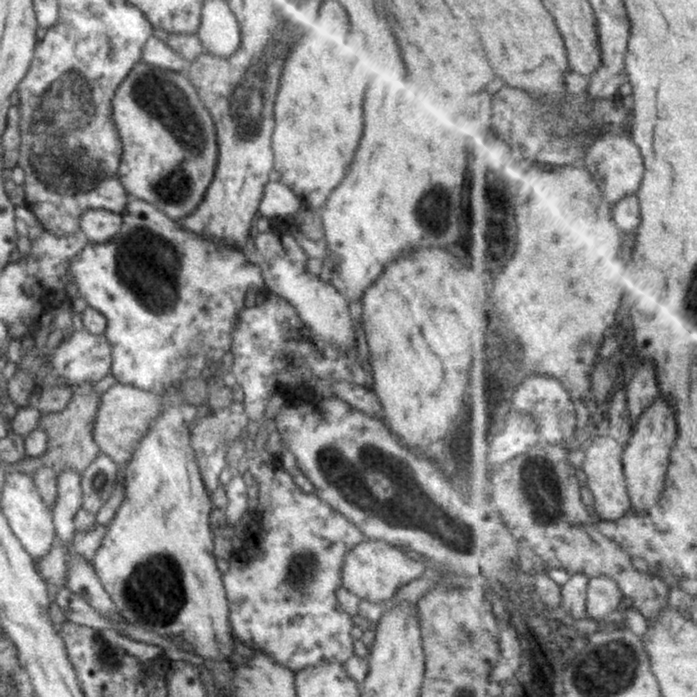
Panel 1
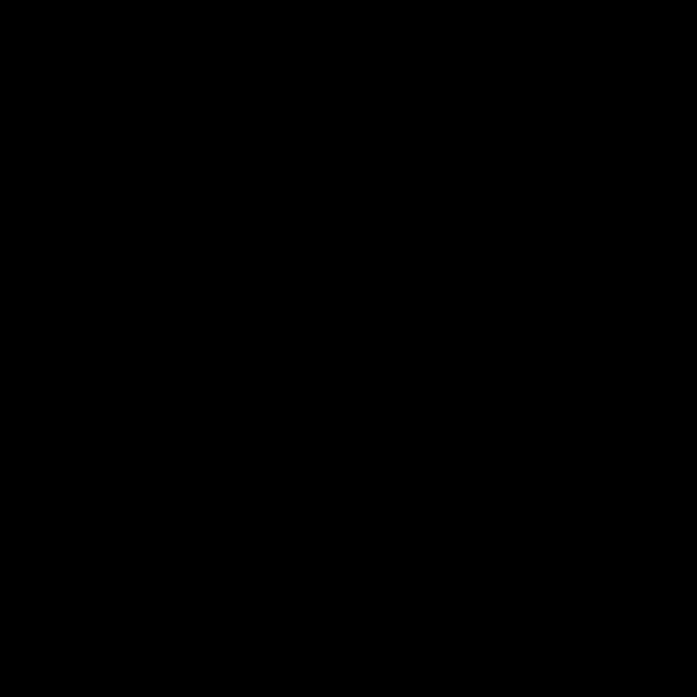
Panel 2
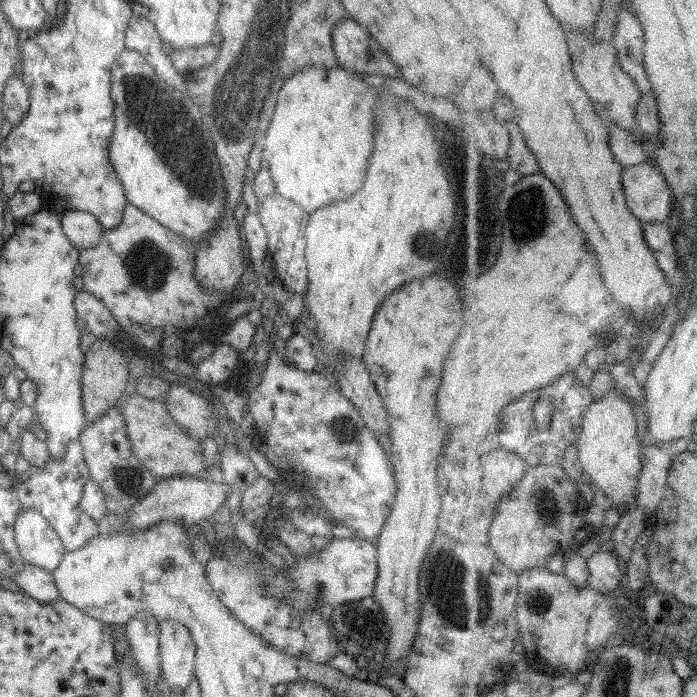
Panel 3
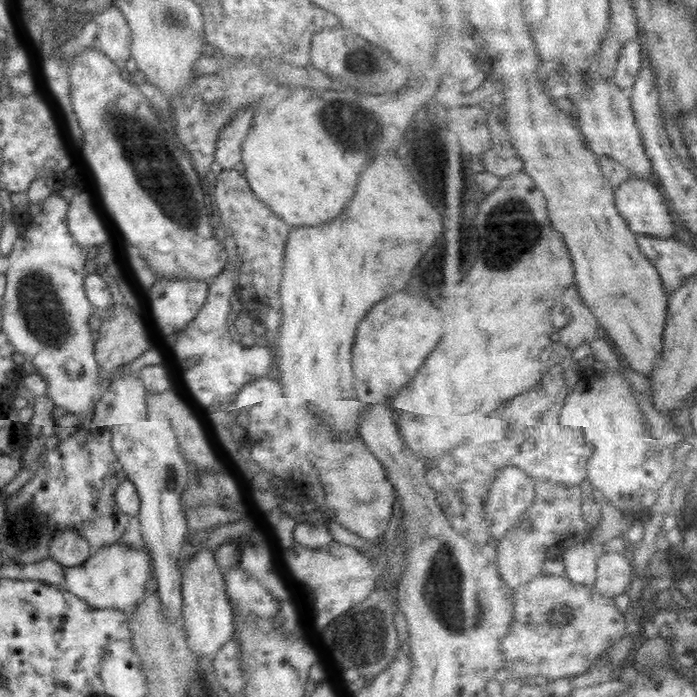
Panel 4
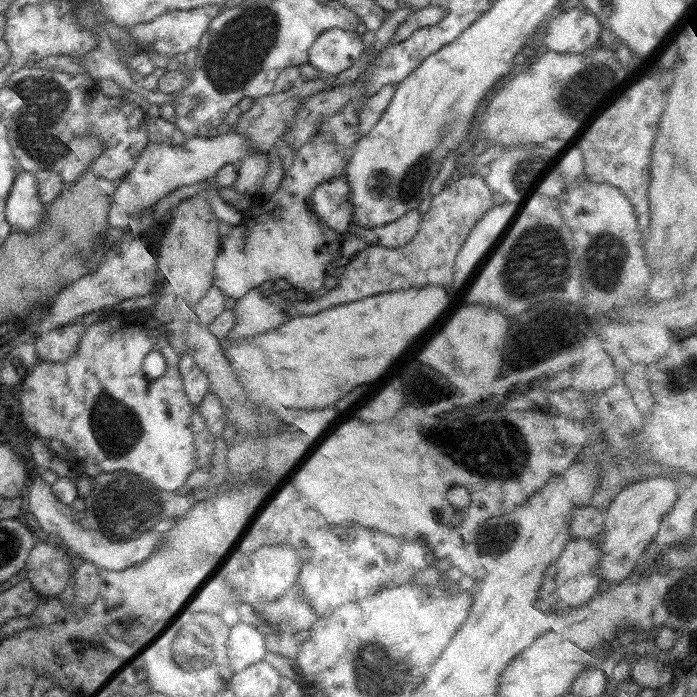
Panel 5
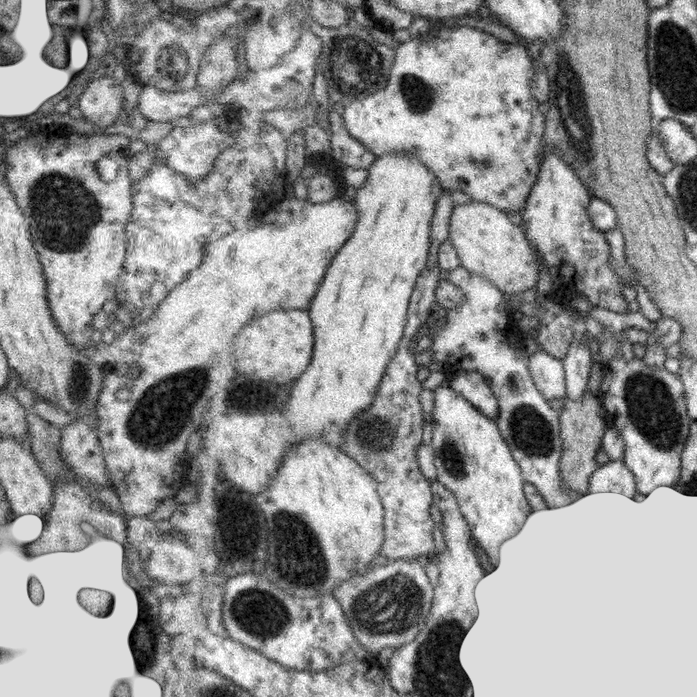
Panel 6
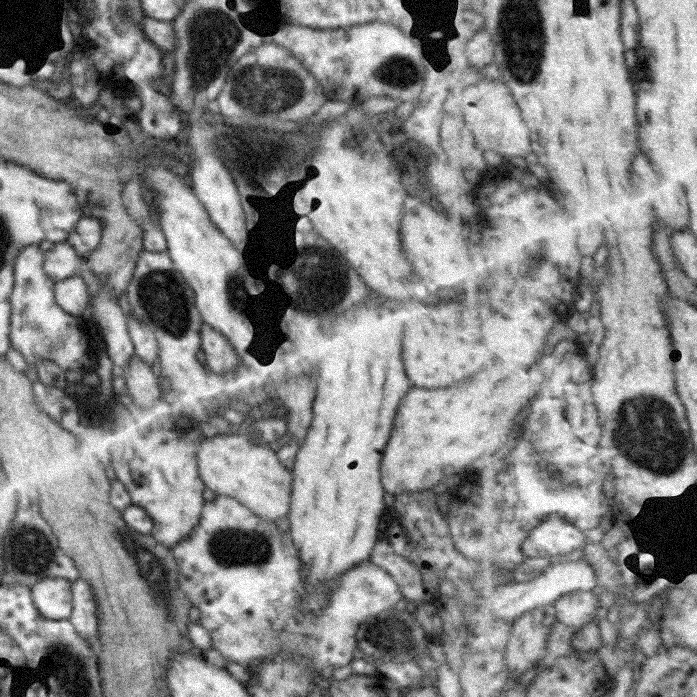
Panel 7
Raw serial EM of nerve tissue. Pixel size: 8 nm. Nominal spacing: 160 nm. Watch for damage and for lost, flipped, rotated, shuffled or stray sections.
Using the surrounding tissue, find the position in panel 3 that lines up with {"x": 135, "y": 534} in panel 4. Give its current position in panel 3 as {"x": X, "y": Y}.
{"x": 108, "y": 541}

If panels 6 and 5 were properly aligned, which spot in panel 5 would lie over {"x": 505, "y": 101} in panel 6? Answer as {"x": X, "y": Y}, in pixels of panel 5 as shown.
{"x": 75, "y": 359}

